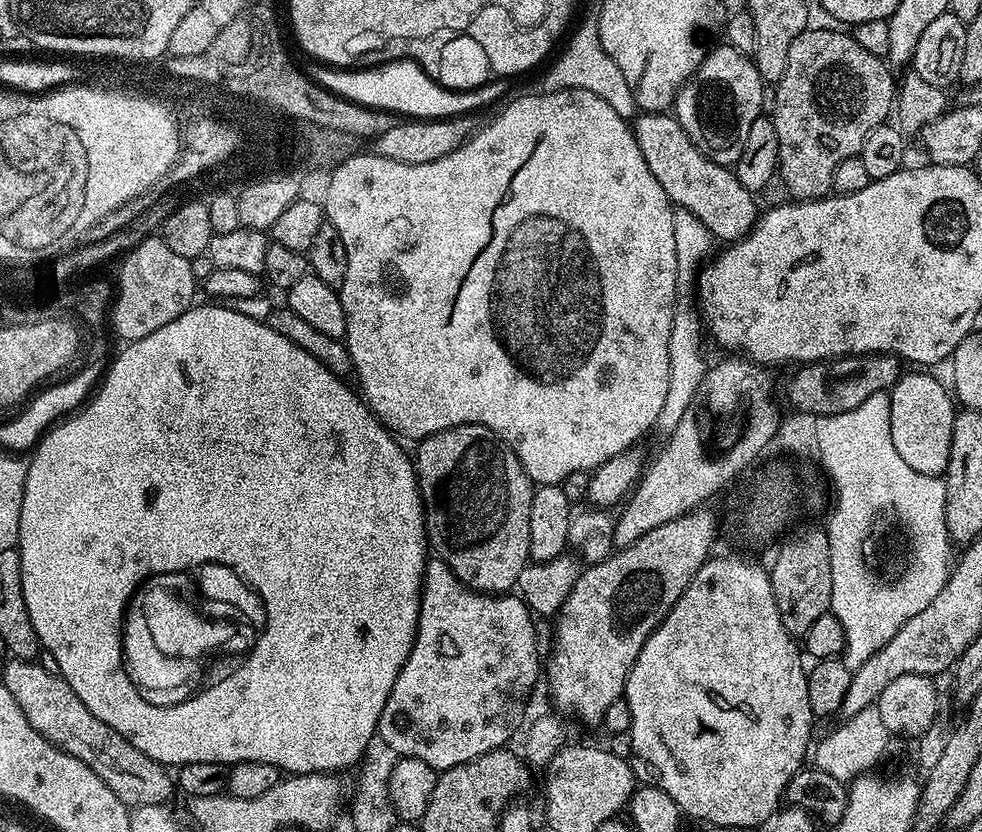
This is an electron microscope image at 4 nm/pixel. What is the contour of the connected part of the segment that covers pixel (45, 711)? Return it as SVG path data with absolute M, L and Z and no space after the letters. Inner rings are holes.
M5 659L2 682L6 690L10 690L10 698L18 702L22 714L50 743L62 749L66 754L78 758L78 762L86 762L123 804L132 808L138 806L167 805L174 792L174 780L169 769L154 758L142 754L129 740L122 738L118 730L106 726L102 718L90 714L86 710L86 702L74 694L74 690L66 683L63 676L54 674L51 667L43 668L36 660ZM169 772L169 776L168 776Z

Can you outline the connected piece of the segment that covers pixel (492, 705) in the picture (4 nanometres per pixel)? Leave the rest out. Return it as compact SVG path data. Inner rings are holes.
M432 558L424 565L424 589L420 591L420 613L418 614L418 626L414 646L410 650L410 658L406 666L398 674L394 682L394 690L390 690L390 698L386 698L386 706L382 710L382 718L378 729L378 740L381 740L390 751L396 752L397 757L409 756L426 762L426 766L436 769L442 773L447 768L462 766L462 762L470 762L487 752L493 752L496 748L503 748L509 743L515 728L522 722L526 705L533 699L532 687L536 679L542 676L542 656L536 653L536 624L534 613L527 604L516 594L485 594L473 592L471 588L460 581L438 558Z

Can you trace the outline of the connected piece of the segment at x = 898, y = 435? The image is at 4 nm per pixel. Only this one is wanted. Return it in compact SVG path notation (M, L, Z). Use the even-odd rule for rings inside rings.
M908 370L890 389L890 438L913 470L940 476L948 470L954 418L958 411L954 396L924 370ZM912 371L912 372L908 372ZM953 404L953 405L952 405Z

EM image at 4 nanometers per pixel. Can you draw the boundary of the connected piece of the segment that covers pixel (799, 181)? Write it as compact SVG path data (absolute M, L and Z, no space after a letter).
M809 26L805 28L802 34L798 34L798 38L794 38L794 43L790 45L790 58L786 58L786 74L782 74L779 84L775 85L774 92L776 92L776 101L772 104L772 112L770 111L770 118L774 122L774 130L778 130L778 154L780 155L780 166L778 169L778 175L785 183L785 190L787 195L791 197L793 201L797 200L821 200L822 197L829 195L832 192L832 179L834 178L834 169L838 167L838 162L846 162L846 158L851 156L859 156L862 150L862 142L866 142L866 134L870 134L870 130L874 126L885 123L893 115L894 112L894 97L896 94L897 85L894 83L894 76L892 80L893 69L889 67L887 63L881 57L870 54L870 50L862 50L862 46L858 46L858 42L847 31L835 32L832 28L815 28L815 26Z

